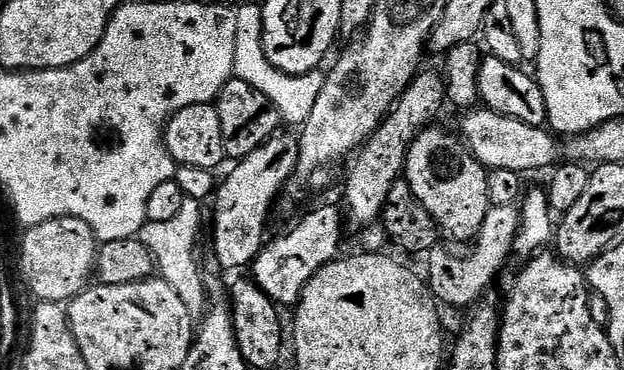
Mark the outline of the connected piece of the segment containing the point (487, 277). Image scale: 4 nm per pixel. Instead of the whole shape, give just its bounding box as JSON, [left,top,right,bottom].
[426,205,521,307]

